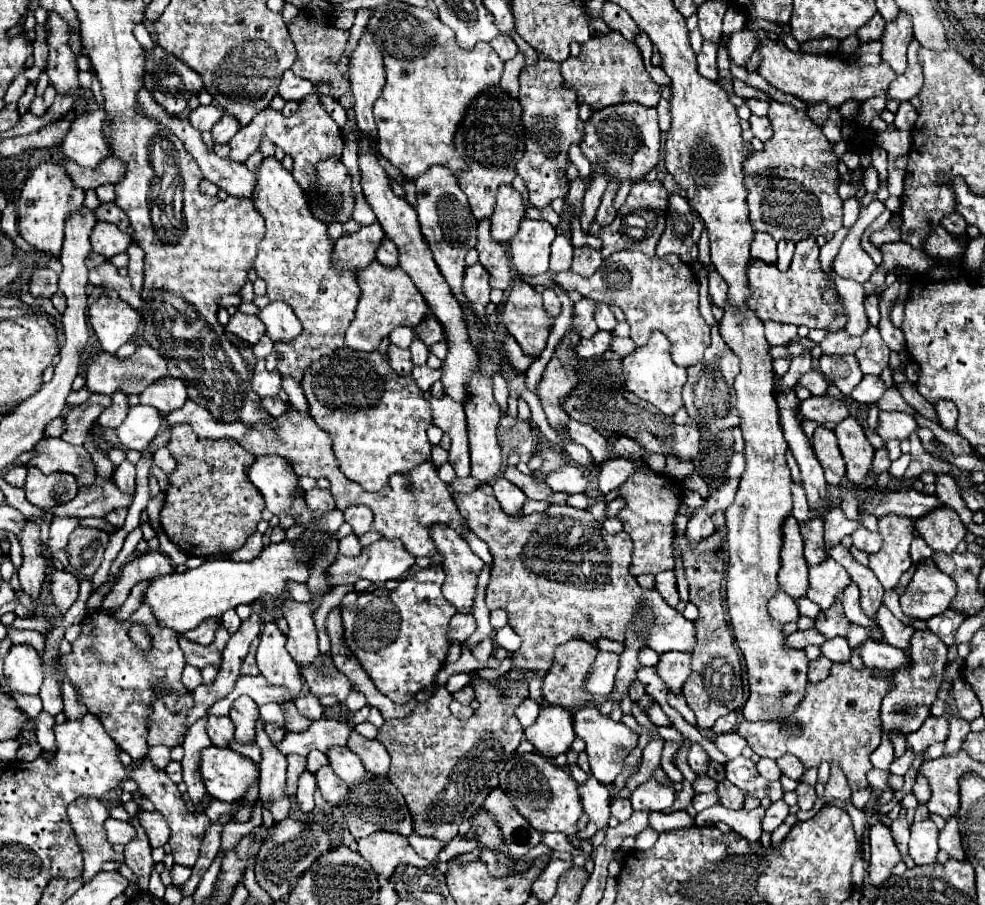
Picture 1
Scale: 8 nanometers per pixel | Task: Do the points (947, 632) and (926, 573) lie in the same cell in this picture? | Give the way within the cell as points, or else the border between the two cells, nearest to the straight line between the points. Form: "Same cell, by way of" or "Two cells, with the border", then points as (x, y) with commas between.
Two cells, with the border (927, 622), (932, 617), (944, 614), (950, 608)

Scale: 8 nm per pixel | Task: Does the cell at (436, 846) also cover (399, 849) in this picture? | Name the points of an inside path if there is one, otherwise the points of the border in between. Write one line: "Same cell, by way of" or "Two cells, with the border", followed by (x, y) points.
Two cells, with the border (407, 836), (409, 844), (414, 848), (414, 851), (420, 857), (429, 861), (431, 866)

